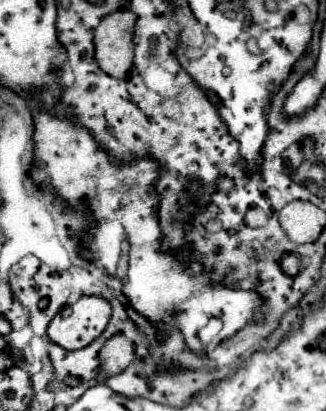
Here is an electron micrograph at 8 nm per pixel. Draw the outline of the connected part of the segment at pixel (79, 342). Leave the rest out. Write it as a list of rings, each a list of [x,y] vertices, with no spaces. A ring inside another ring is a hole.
[[[80,296],[78,302],[58,312],[48,326],[54,344],[66,350],[80,350],[96,340],[112,316],[112,306],[102,296]]]

